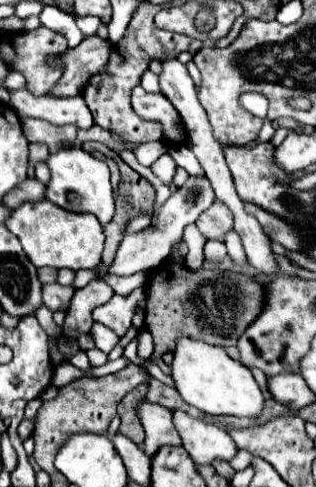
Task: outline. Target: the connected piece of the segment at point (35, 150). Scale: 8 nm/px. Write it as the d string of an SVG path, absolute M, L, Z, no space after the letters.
M31 144L29 146L29 176L33 174L33 168L37 162L45 162L49 156L47 144Z

